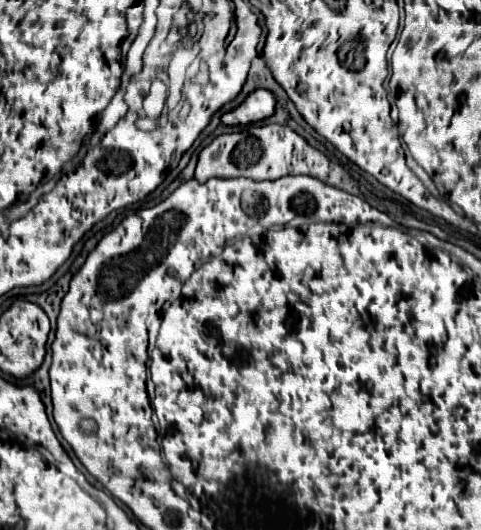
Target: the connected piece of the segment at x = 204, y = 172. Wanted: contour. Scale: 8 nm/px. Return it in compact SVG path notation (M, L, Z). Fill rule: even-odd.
M251 125L243 131L225 133L215 137L201 153L195 169L197 181L207 181L211 177L249 177L255 181L279 179L285 175L309 175L319 181L341 187L345 169L329 161L319 149L311 147L301 135L291 131L287 125Z

